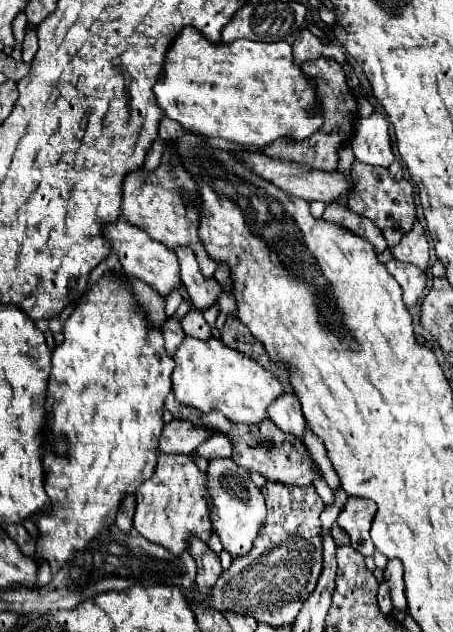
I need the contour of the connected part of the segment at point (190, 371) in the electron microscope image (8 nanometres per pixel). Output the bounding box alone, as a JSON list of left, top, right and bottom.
[173,337,283,425]

